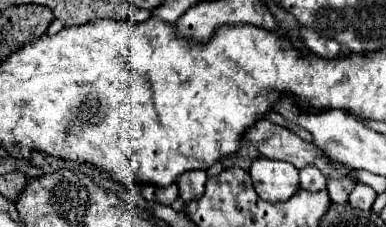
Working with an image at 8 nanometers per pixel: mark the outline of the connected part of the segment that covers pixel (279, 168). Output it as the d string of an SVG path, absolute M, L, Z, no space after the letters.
M258 158L250 168L250 176L254 182L254 190L262 200L268 202L284 202L296 194L300 188L298 170L280 160Z

